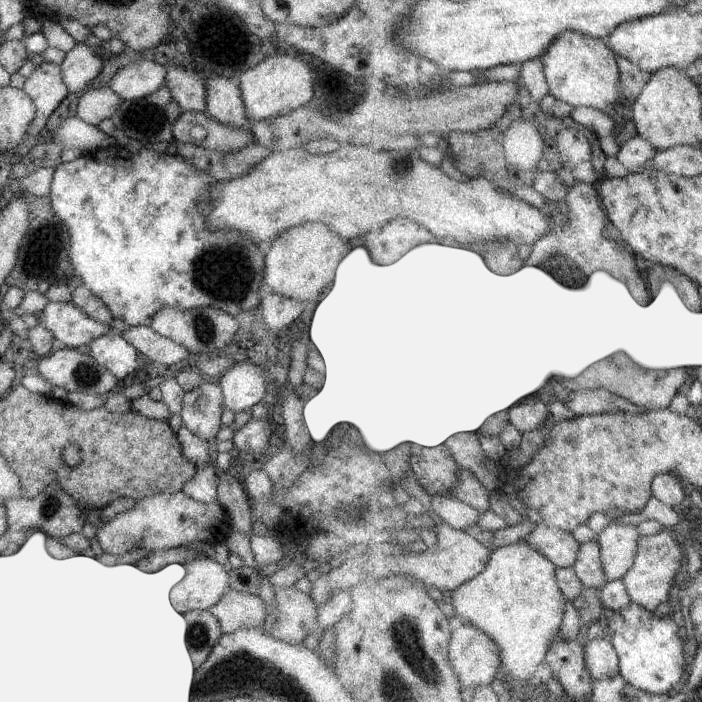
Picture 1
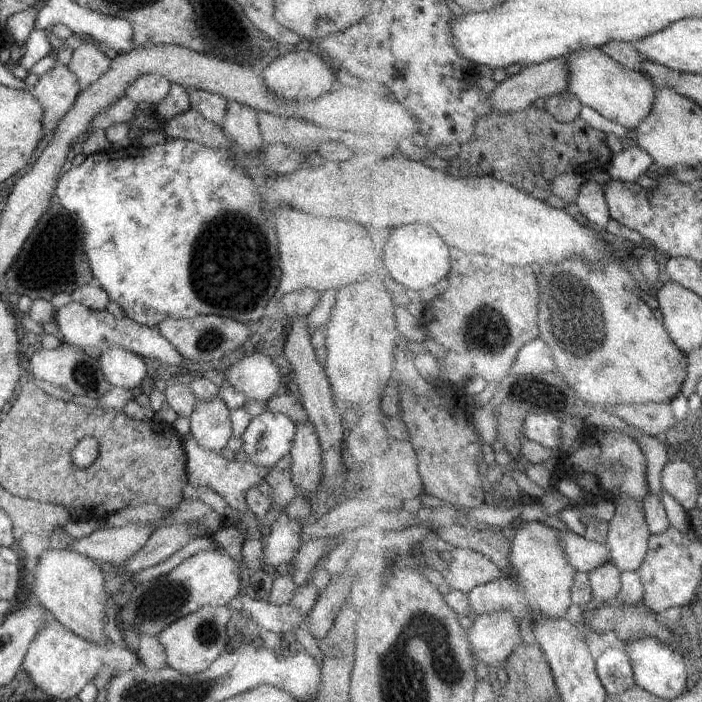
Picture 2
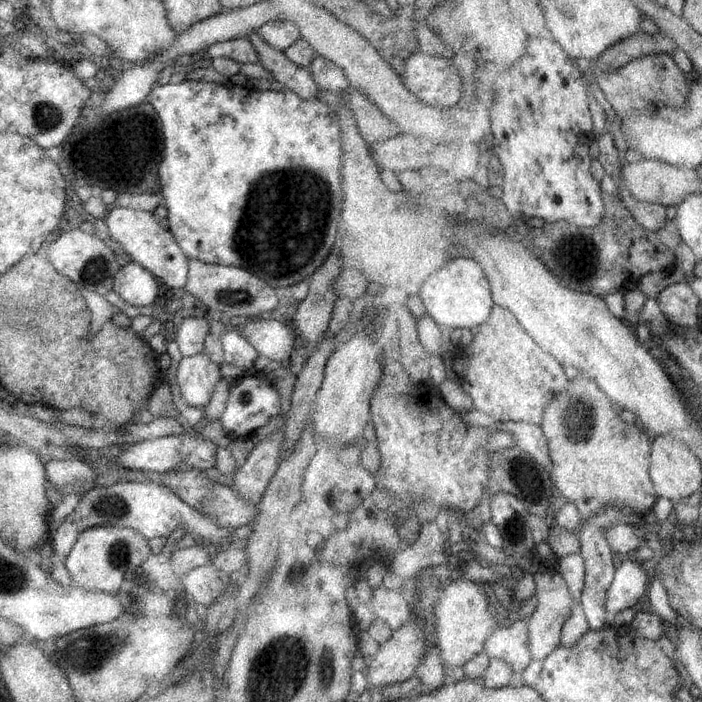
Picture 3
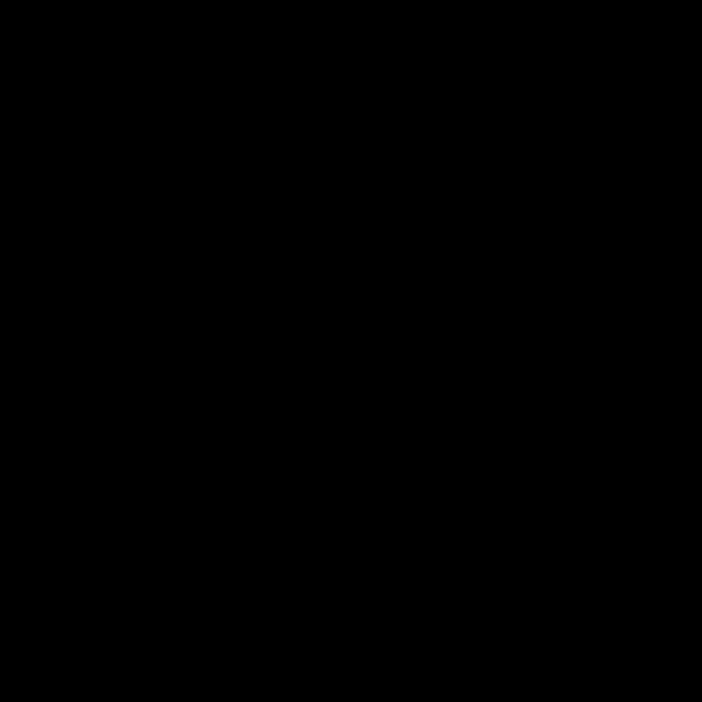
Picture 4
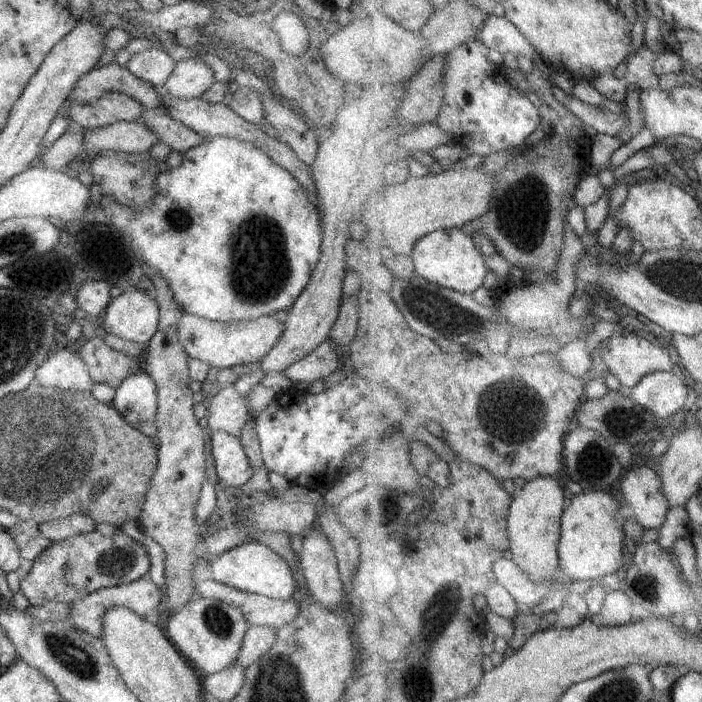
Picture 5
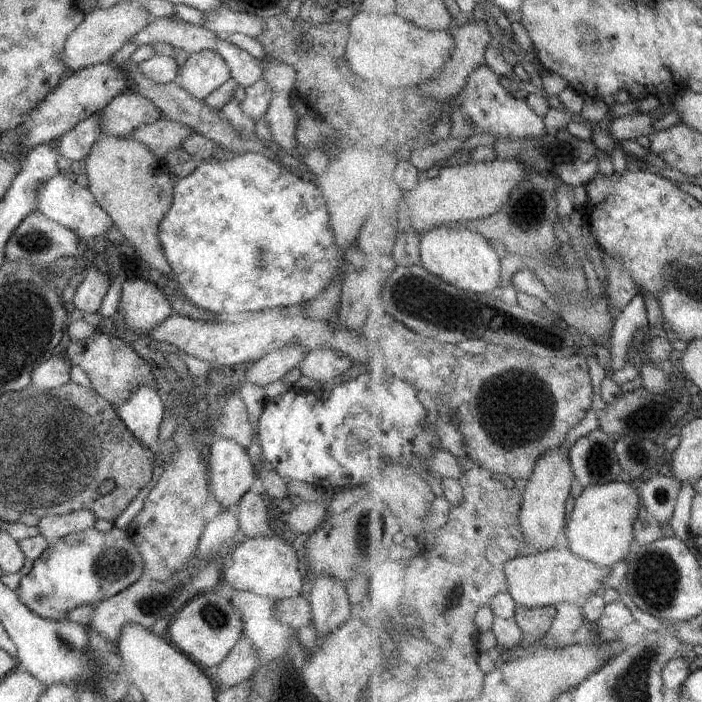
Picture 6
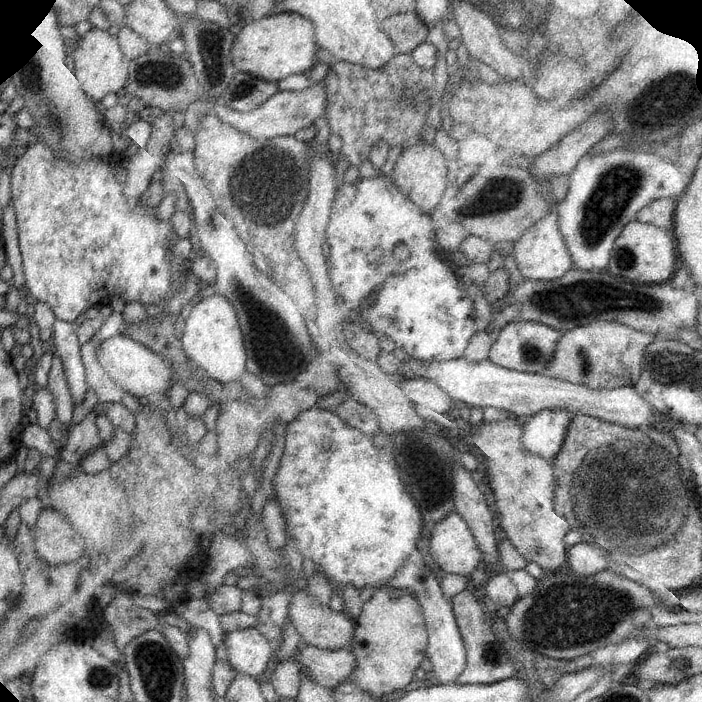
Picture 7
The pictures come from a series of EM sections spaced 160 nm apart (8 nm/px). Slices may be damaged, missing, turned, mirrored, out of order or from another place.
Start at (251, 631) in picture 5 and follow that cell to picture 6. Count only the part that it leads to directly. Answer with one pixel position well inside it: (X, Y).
(240, 663)

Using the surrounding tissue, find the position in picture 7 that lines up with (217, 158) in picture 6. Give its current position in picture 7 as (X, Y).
(313, 589)

